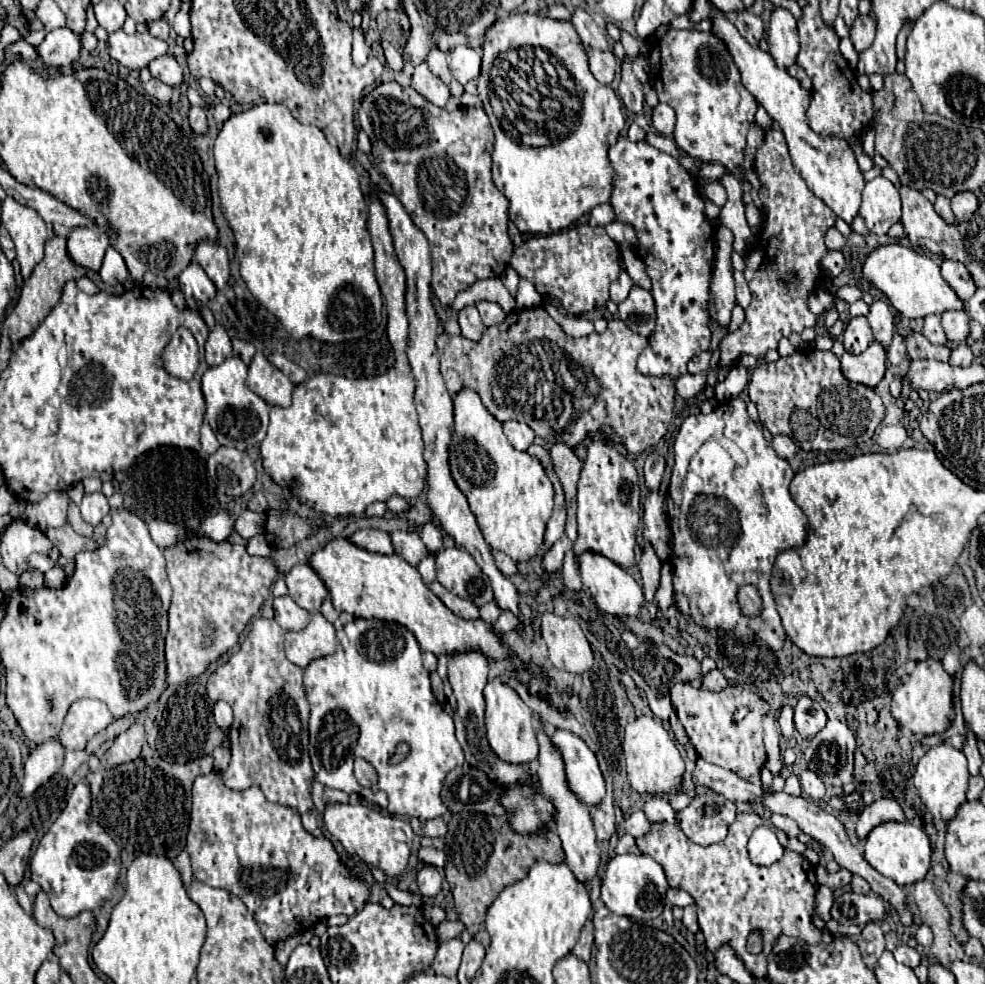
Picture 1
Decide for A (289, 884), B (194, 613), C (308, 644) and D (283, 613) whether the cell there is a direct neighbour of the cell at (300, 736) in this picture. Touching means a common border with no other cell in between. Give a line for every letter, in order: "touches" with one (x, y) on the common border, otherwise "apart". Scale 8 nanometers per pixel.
A: touches (262, 793)
B: touches (249, 624)
C: touches (286, 654)
D: touches (279, 625)

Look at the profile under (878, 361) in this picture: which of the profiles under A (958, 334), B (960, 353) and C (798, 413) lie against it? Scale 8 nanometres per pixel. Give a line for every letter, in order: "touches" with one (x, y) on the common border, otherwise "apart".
A: apart
B: apart
C: touches (852, 381)

